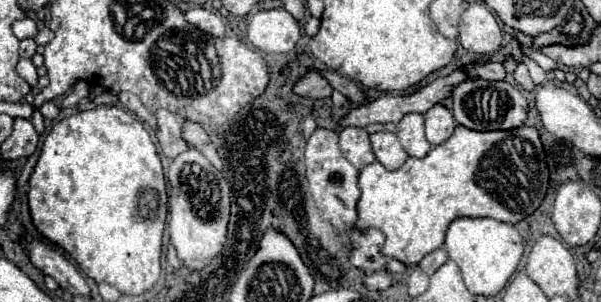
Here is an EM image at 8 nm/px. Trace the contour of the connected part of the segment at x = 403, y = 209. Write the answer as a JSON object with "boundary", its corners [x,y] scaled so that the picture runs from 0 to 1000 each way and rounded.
{"boundary":[[[760,414],[754,447],[720,487],[704,526],[681,520],[664,560],[647,566],[631,533],[601,560],[597,579],[597,752],[627,752],[641,772],[637,838],[664,858],[677,884],[694,877],[710,838],[730,825],[747,738],[760,719],[820,719],[840,738],[864,738],[884,712],[907,659],[913,619],[913,560],[907,500],[890,421],[867,414],[850,434],[787,434]]]}

